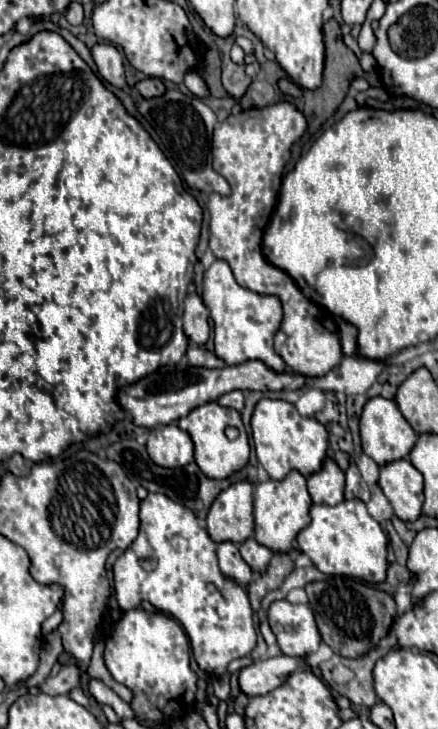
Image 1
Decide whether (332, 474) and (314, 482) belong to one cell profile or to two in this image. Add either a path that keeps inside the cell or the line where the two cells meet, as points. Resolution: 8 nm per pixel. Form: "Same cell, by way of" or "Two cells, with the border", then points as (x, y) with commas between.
Same cell, by way of (331, 487), (315, 483)

